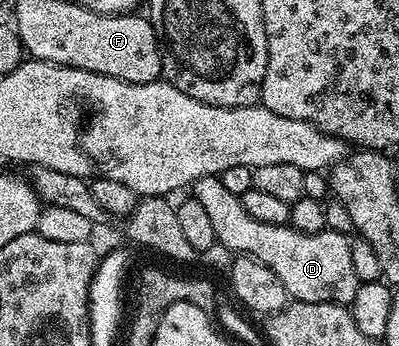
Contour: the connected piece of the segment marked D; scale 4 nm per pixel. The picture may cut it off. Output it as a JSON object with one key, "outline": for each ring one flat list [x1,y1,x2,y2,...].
{"outline":[[216,175,196,179,191,191,208,214,215,228,217,243,232,253,250,255,255,261,267,265,267,269,283,281,283,289,287,289,290,300,298,303,352,304,359,284,351,265,351,249,346,236,332,229,299,233,288,225,263,225,263,221,255,221,255,217,247,213,240,195,227,193,223,181]]}

